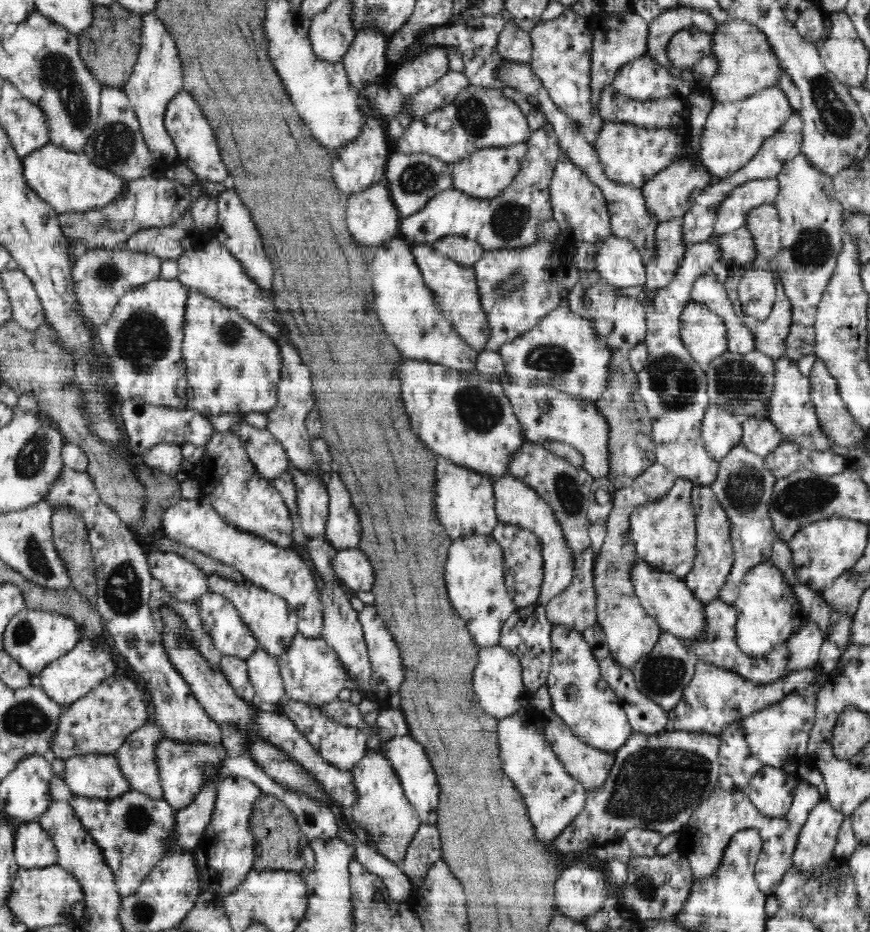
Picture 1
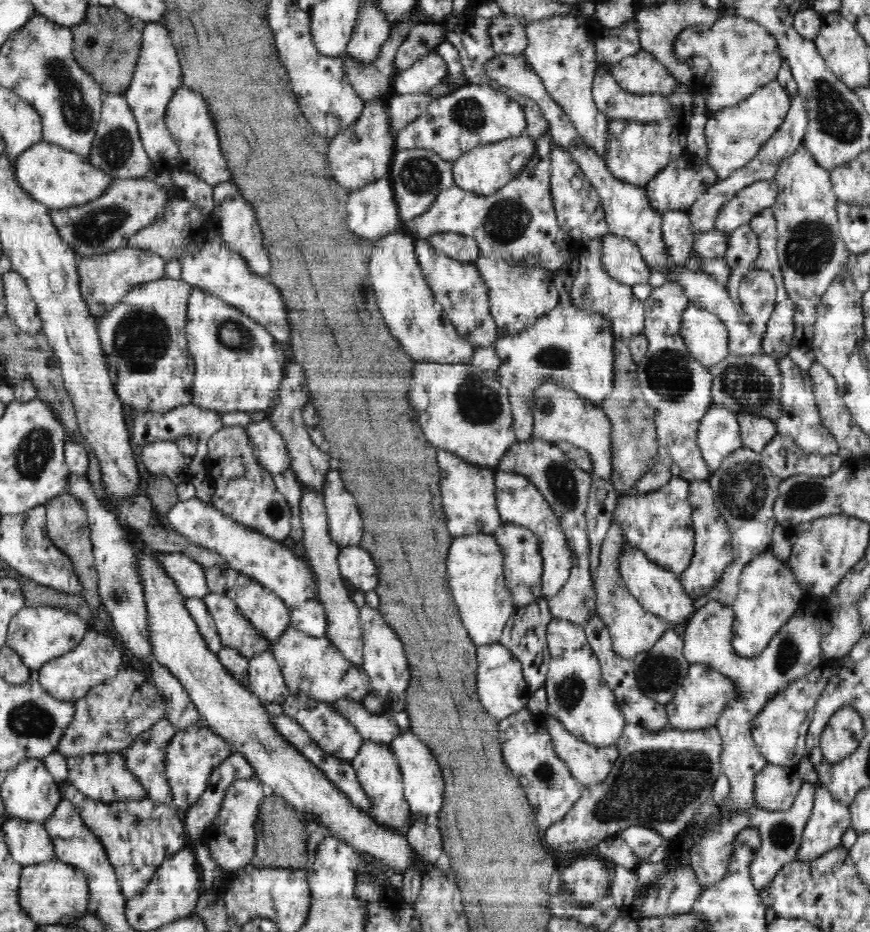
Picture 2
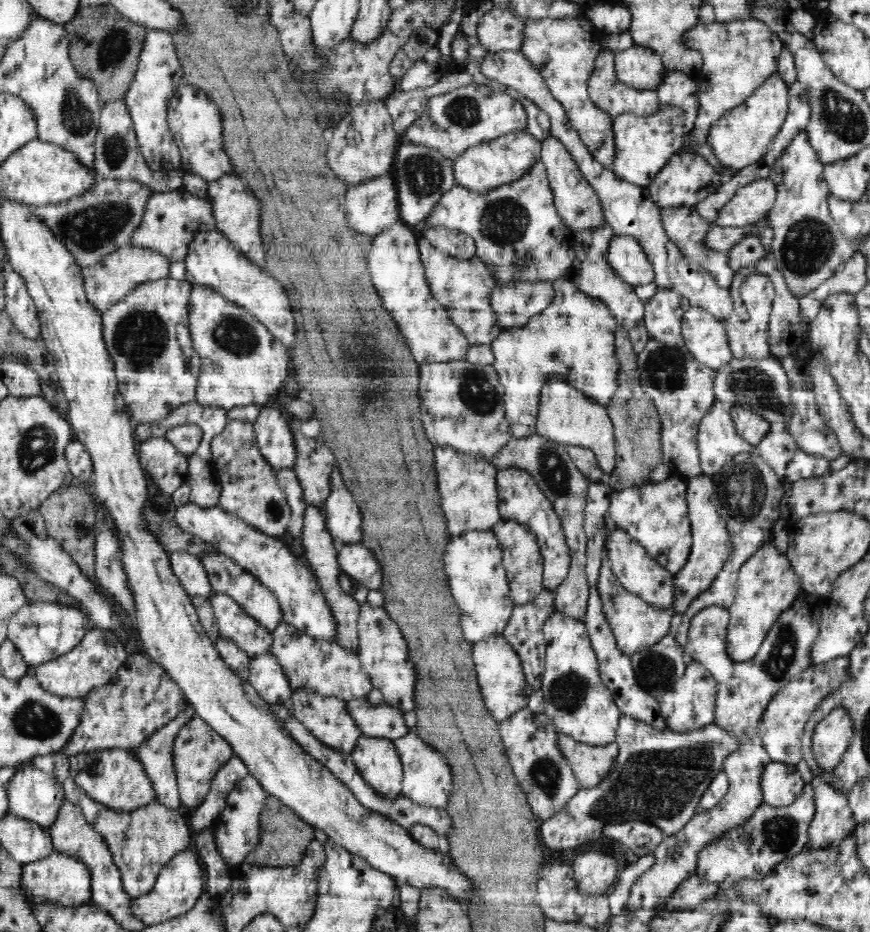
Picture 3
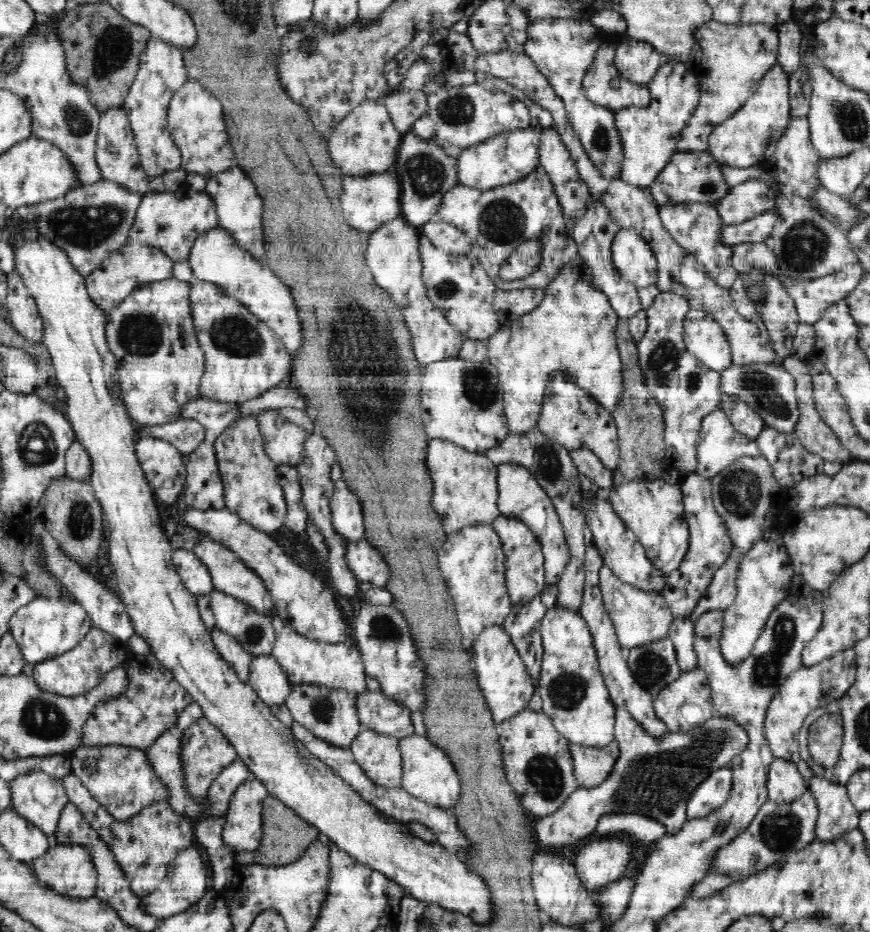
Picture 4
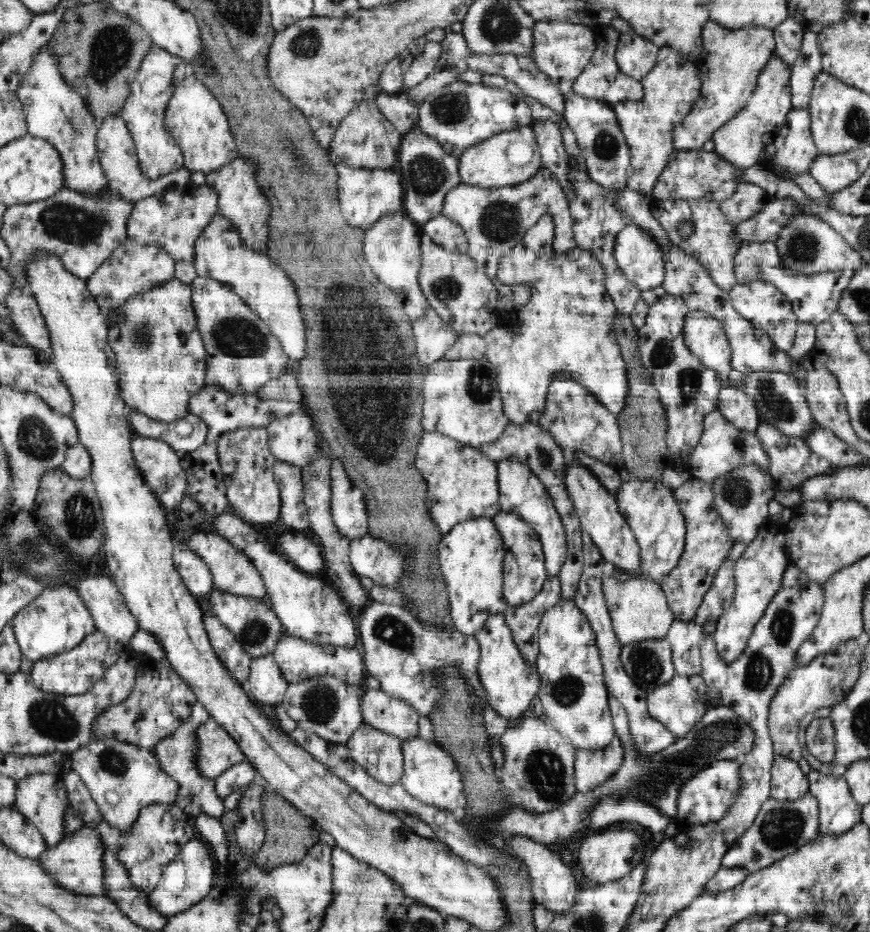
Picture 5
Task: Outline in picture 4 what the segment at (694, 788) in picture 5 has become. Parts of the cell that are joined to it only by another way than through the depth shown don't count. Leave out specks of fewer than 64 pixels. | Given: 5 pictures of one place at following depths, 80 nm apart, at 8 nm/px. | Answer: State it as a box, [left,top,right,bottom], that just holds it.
[687,765,732,818]

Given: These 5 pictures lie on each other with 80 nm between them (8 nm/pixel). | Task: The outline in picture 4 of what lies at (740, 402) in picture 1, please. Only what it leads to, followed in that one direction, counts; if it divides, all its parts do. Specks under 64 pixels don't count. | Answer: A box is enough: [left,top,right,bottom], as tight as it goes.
[720,362,800,433]

